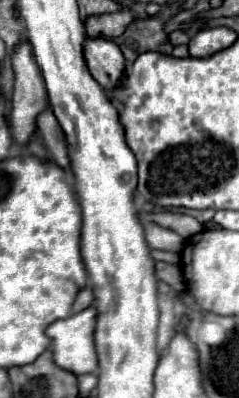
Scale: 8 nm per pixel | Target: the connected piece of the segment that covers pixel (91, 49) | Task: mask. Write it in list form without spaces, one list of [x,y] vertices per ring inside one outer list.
[[[86,37],[84,57],[88,63],[88,71],[106,91],[114,91],[122,85],[126,63],[116,43],[108,39],[88,39]]]

